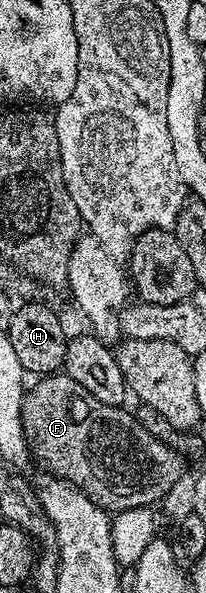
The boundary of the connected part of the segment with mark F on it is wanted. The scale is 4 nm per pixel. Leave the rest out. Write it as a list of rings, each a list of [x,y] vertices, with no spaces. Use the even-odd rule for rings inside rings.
[[[56,373],[38,380],[35,388],[23,396],[23,436],[31,449],[34,462],[40,463],[48,476],[64,479],[79,487],[98,507],[108,513],[123,510],[150,508],[158,499],[163,499],[179,483],[183,475],[185,460],[169,445],[165,445],[149,429],[139,423],[134,414],[127,412],[126,406],[114,407],[97,401],[89,389],[81,389],[66,373]]]

